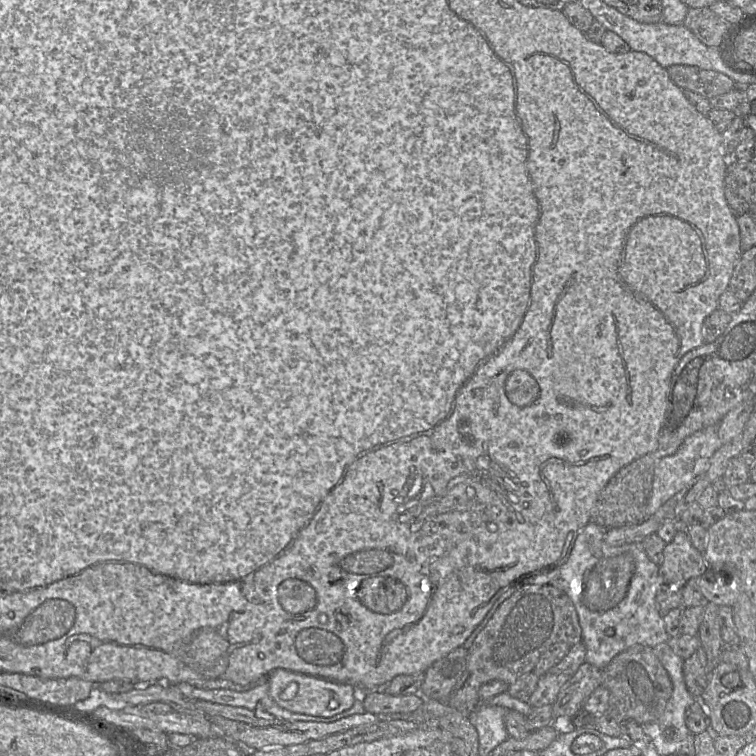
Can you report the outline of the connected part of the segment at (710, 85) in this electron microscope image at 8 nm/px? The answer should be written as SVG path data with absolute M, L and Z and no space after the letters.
M672 65L666 69L671 80L682 90L696 92L707 99L725 94L736 87L734 80L715 70L690 65Z

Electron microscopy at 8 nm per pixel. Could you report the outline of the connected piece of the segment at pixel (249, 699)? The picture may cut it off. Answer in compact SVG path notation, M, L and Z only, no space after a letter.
M268 681L243 691L231 690L205 690L197 689L189 684L169 685L178 687L183 695L189 695L196 700L207 701L215 704L231 707L246 708L251 711L260 710L268 713L276 719L287 722L316 722L323 721L324 717L298 714L280 707L270 696Z

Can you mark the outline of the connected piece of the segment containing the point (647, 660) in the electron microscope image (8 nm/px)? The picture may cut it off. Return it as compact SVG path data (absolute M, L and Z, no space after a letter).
M635 644L615 656L602 670L602 683L609 691L608 713L619 724L632 719L639 724L655 722L673 692L668 672L650 646Z

